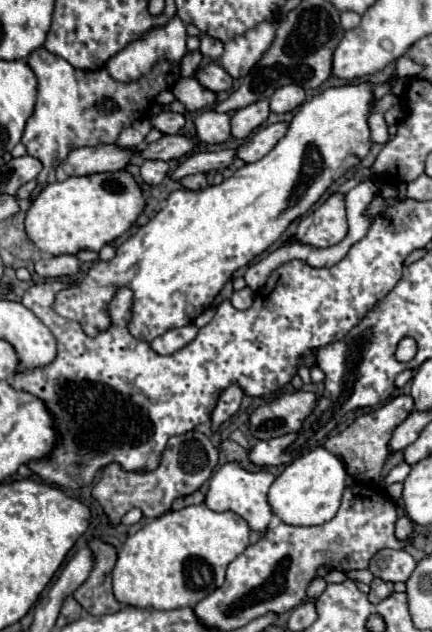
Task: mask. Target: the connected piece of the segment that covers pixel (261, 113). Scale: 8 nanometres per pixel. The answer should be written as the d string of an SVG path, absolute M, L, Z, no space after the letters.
M266 99L238 109L232 117L232 137L246 139L248 135L252 135L254 129L258 129L262 123L266 123L268 115L270 115L270 107L268 107Z

